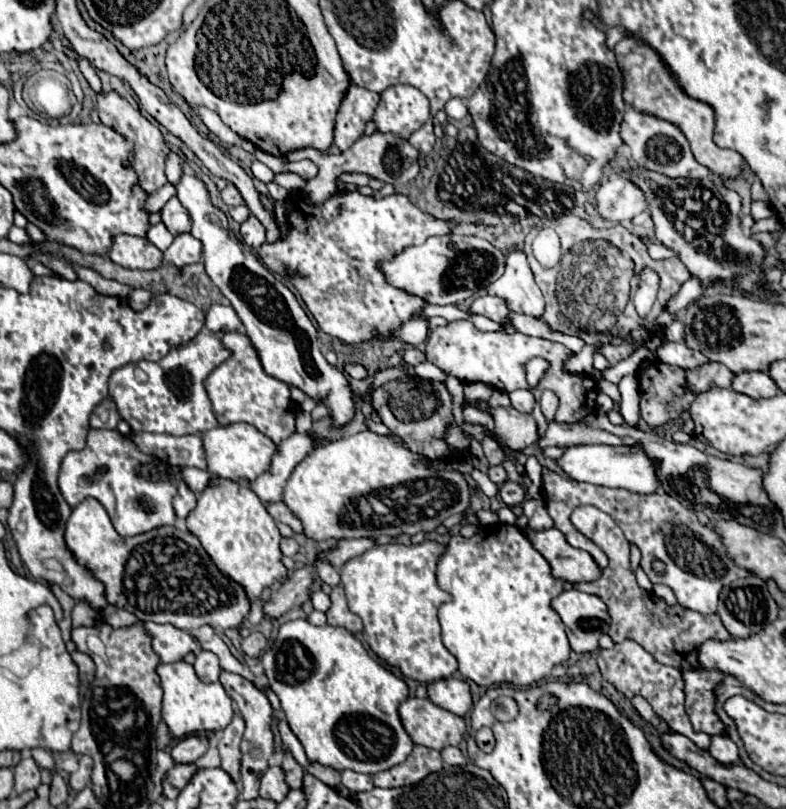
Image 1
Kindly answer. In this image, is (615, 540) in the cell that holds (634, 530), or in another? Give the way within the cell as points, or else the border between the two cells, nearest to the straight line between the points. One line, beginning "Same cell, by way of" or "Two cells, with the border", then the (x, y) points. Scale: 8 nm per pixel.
Two cells, with the border (595, 507), (613, 518), (613, 521), (621, 528), (630, 544)

